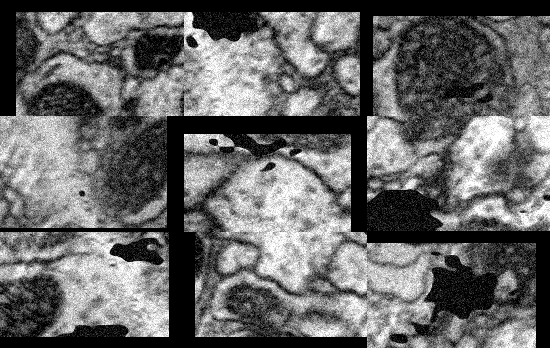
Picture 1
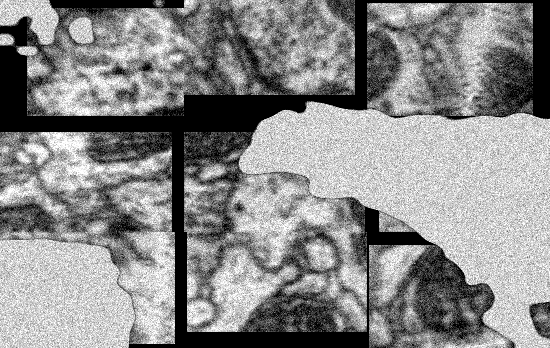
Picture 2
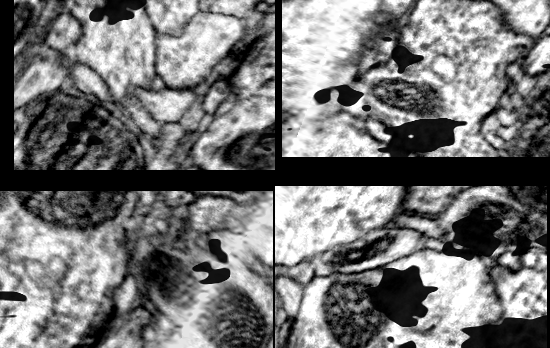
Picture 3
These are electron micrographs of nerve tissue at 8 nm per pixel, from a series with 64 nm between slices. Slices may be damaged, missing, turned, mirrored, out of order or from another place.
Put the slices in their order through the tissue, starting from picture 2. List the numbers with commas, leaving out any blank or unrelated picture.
2, 3, 1

